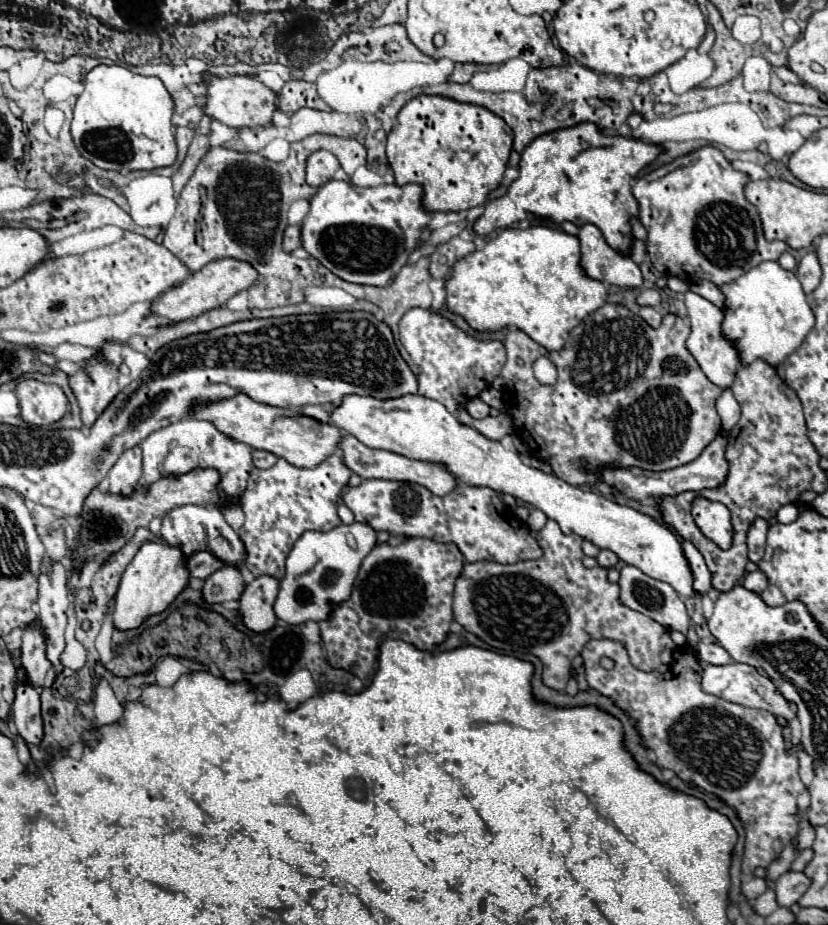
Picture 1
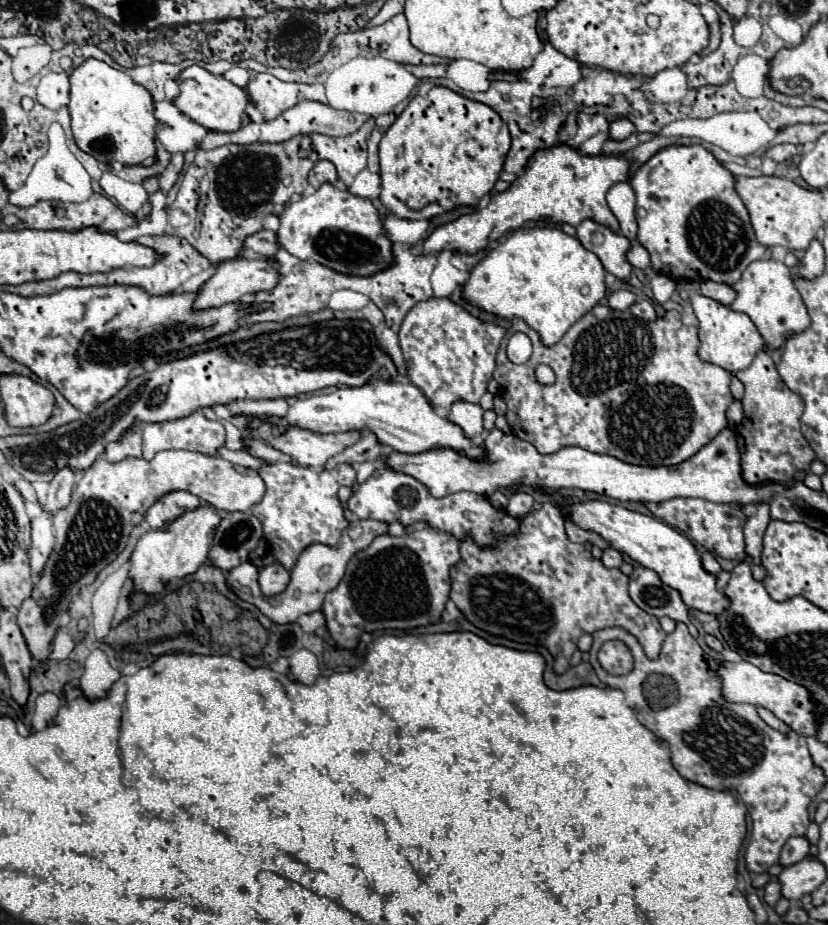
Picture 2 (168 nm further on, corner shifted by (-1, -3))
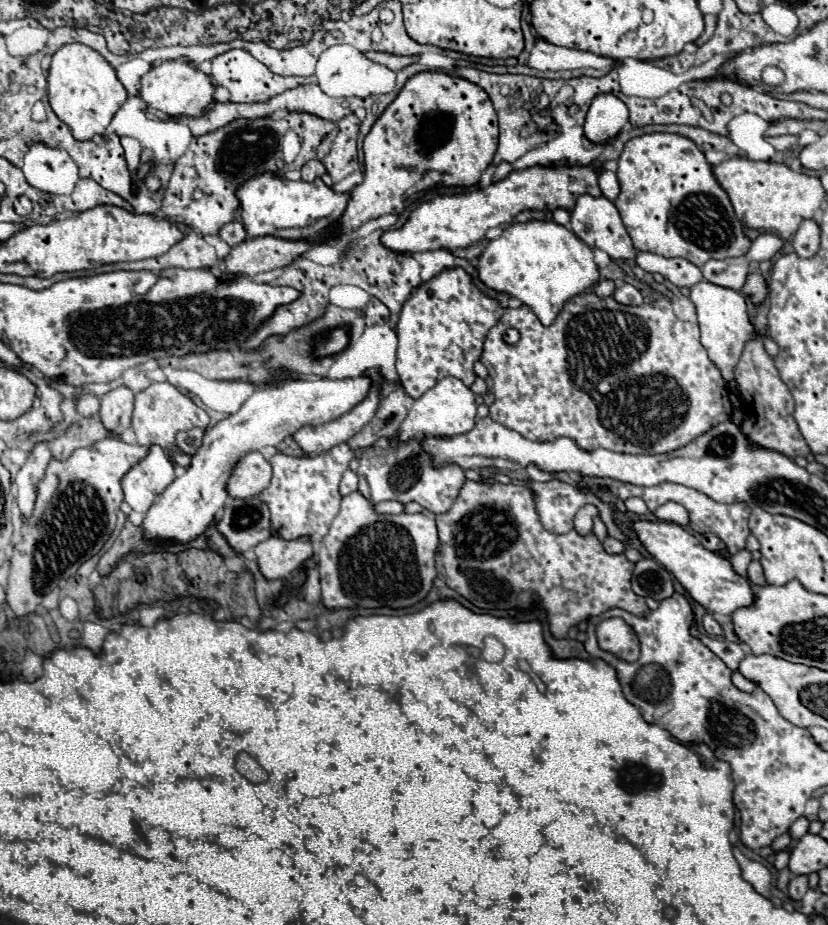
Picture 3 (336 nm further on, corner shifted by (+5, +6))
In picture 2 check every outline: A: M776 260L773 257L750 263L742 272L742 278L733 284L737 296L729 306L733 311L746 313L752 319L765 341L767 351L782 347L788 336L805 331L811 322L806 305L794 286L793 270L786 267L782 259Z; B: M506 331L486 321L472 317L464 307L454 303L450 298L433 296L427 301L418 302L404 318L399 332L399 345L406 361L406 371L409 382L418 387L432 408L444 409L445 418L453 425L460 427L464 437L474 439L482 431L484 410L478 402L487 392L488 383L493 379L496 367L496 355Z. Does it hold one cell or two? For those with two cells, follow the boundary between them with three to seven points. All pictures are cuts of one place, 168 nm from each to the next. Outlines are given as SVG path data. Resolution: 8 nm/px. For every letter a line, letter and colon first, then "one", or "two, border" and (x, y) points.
A: one
B: two, border (477, 404), (468, 400), (456, 400), (445, 411)

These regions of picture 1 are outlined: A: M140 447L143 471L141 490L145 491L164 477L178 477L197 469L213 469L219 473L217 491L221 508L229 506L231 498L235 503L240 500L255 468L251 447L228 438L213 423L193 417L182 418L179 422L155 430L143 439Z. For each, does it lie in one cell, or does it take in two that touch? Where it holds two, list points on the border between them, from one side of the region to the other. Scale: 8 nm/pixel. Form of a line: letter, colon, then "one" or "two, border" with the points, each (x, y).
A: one

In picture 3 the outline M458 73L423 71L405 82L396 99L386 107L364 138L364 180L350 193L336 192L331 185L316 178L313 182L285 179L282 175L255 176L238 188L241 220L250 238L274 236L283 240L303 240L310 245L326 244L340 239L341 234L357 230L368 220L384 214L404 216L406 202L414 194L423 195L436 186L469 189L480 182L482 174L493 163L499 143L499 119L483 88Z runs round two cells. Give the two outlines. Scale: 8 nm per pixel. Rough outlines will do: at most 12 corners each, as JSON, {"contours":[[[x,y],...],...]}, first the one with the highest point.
{"contours":[[[458,73],[405,82],[364,138],[341,234],[469,189],[499,119]],[[282,175],[238,188],[250,238],[340,239],[349,193]]]}

